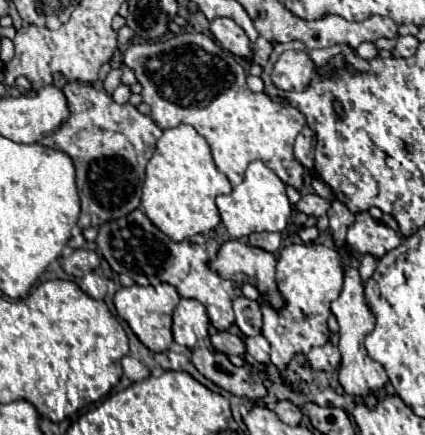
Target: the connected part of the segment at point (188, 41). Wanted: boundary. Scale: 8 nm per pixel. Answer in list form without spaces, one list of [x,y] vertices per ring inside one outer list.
[[[184,33],[174,35],[166,41],[156,43],[134,43],[124,53],[124,65],[136,71],[136,79],[142,83],[142,101],[152,107],[150,117],[160,129],[170,129],[180,123],[192,125],[210,145],[216,167],[230,179],[232,187],[242,183],[248,163],[254,159],[270,167],[286,185],[302,189],[304,167],[294,159],[292,145],[296,135],[306,125],[304,115],[296,107],[284,107],[274,103],[266,93],[254,93],[246,85],[246,71],[238,65],[234,55],[214,43],[212,37],[204,33]]]

